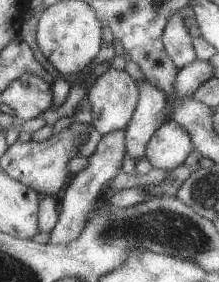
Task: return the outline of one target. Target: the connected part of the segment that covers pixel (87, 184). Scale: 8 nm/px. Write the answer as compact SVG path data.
M120 129L120 131L112 131L112 133L103 135L98 142L95 152L89 157L85 169L74 175L69 187L66 189L66 193L64 193L59 219L54 229L49 233L50 242L58 245L66 245L66 243L76 241L80 237L81 231L88 221L88 215L90 215L90 211L94 207L94 201L97 201L104 187L122 169L122 161L127 153L125 133L126 131L124 129Z

